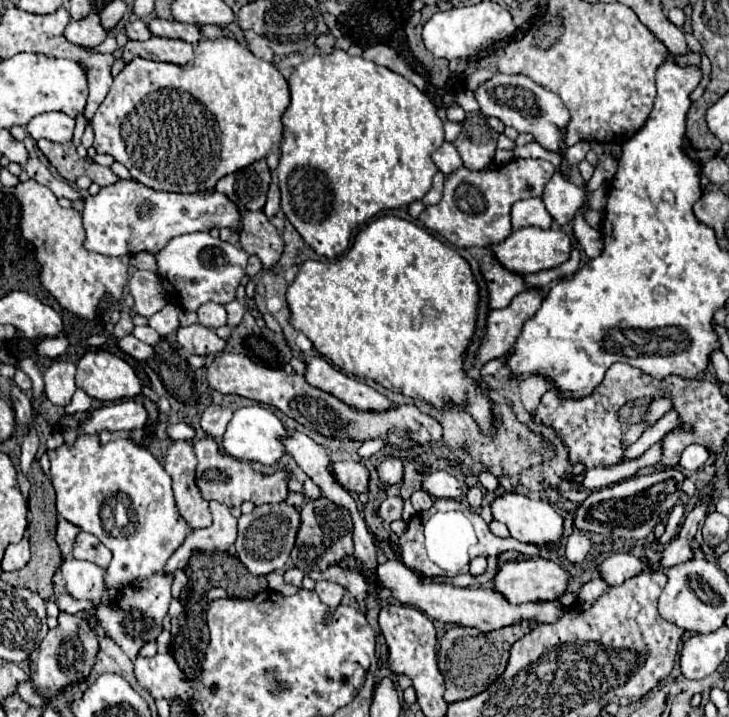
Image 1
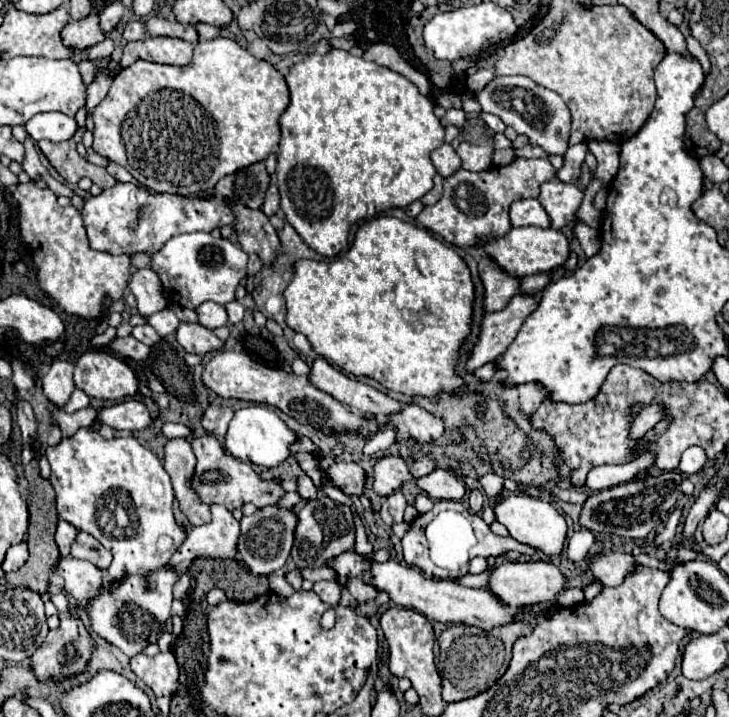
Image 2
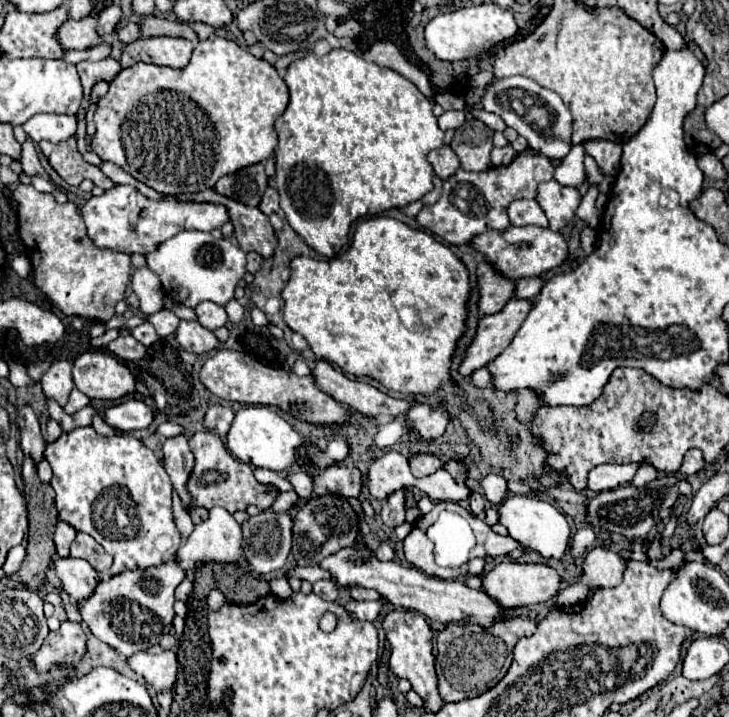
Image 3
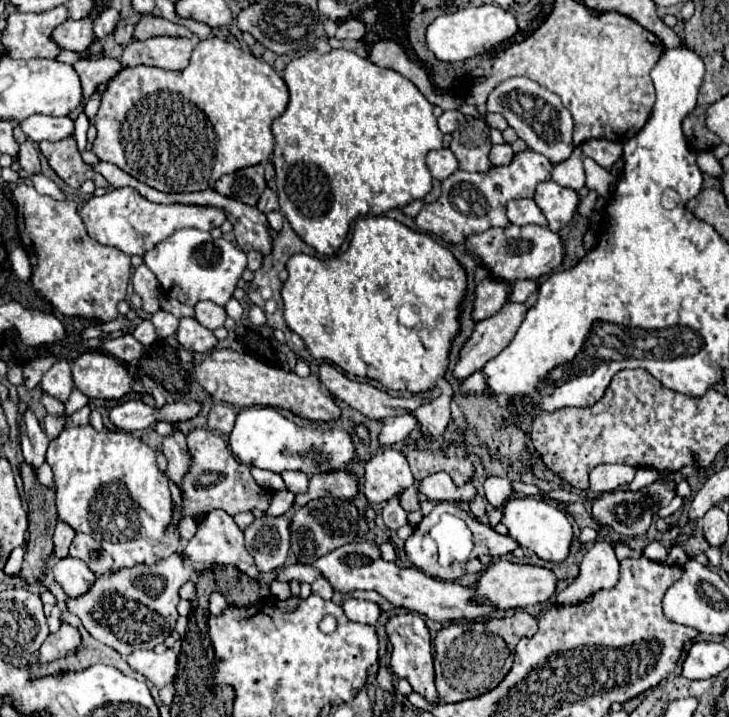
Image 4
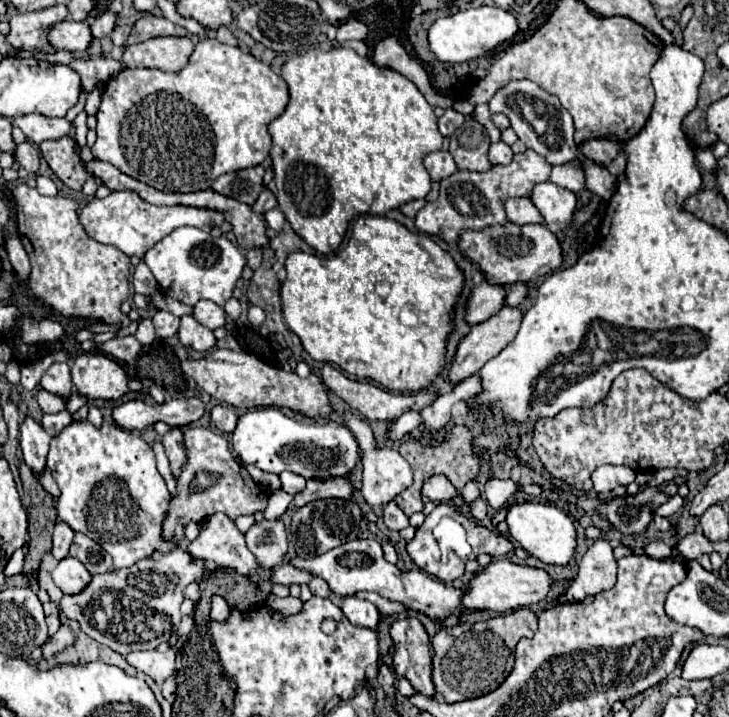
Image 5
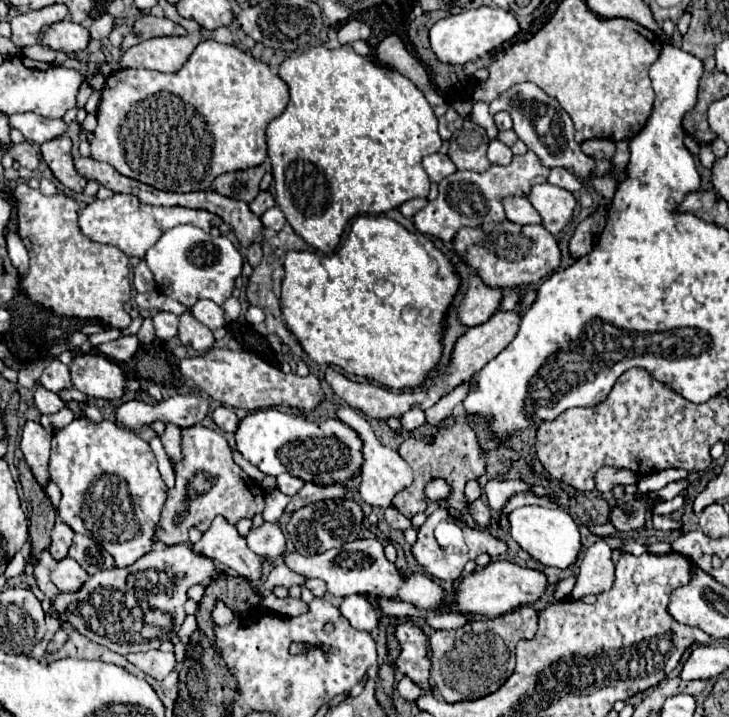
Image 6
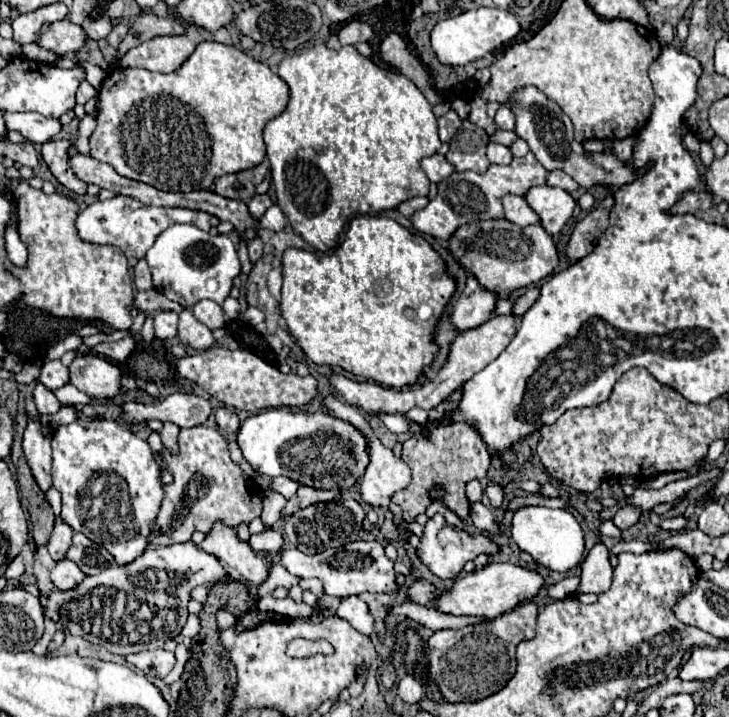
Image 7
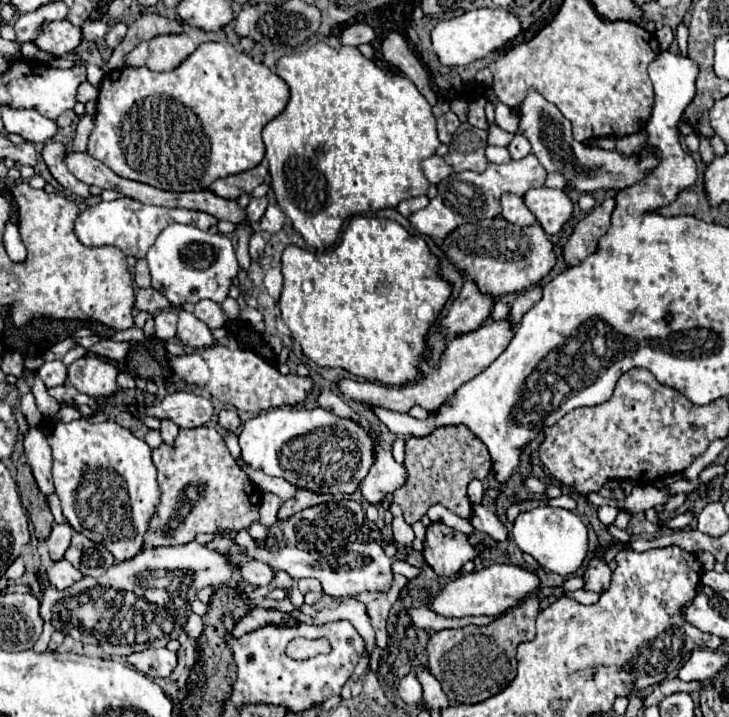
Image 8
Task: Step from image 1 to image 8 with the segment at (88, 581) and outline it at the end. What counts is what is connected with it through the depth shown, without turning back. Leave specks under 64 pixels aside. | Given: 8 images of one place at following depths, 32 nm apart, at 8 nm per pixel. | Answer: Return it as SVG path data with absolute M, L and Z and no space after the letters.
M58 560L54 562L54 566L48 570L48 580L54 588L64 590L68 586L72 586L74 582L78 582L82 578L82 574L72 568L72 564L68 564L68 560Z

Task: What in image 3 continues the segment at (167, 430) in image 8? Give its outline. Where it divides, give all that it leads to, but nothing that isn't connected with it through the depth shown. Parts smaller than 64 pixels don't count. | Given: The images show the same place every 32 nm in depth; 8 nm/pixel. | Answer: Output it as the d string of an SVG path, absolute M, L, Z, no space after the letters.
M178 434L178 436L172 436L172 438L166 438L164 442L164 470L168 472L174 488L178 490L180 498L182 498L182 504L186 506L190 496L186 492L186 480L188 480L188 472L192 470L192 464L194 464L194 456L188 448L188 440L184 434Z

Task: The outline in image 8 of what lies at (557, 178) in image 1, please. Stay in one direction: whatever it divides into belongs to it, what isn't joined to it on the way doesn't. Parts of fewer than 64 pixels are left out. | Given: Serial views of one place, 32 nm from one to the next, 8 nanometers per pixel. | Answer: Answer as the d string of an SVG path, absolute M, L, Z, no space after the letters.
M544 186L532 188L524 194L524 204L546 234L560 232L564 222L572 216L572 202L562 190L552 190Z

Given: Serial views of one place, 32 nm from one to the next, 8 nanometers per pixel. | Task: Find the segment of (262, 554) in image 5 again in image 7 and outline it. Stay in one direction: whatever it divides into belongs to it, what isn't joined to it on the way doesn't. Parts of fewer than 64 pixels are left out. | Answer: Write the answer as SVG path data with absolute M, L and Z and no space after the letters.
M266 528L264 534L258 534L258 536L250 536L250 546L252 550L256 552L268 552L268 554L274 554L280 550L282 546L282 536L278 532L274 532L272 528Z

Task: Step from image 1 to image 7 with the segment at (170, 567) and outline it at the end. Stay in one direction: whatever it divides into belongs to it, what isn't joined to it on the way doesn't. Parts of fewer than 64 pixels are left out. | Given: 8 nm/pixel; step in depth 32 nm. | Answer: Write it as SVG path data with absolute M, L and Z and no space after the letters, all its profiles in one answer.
M214 524L212 532L198 546L204 548L206 552L220 556L220 560L224 560L224 566L240 574L240 578L252 586L260 586L268 580L270 574L268 562L252 554L248 544L240 544L240 540L236 540L234 528L228 528L224 524Z

